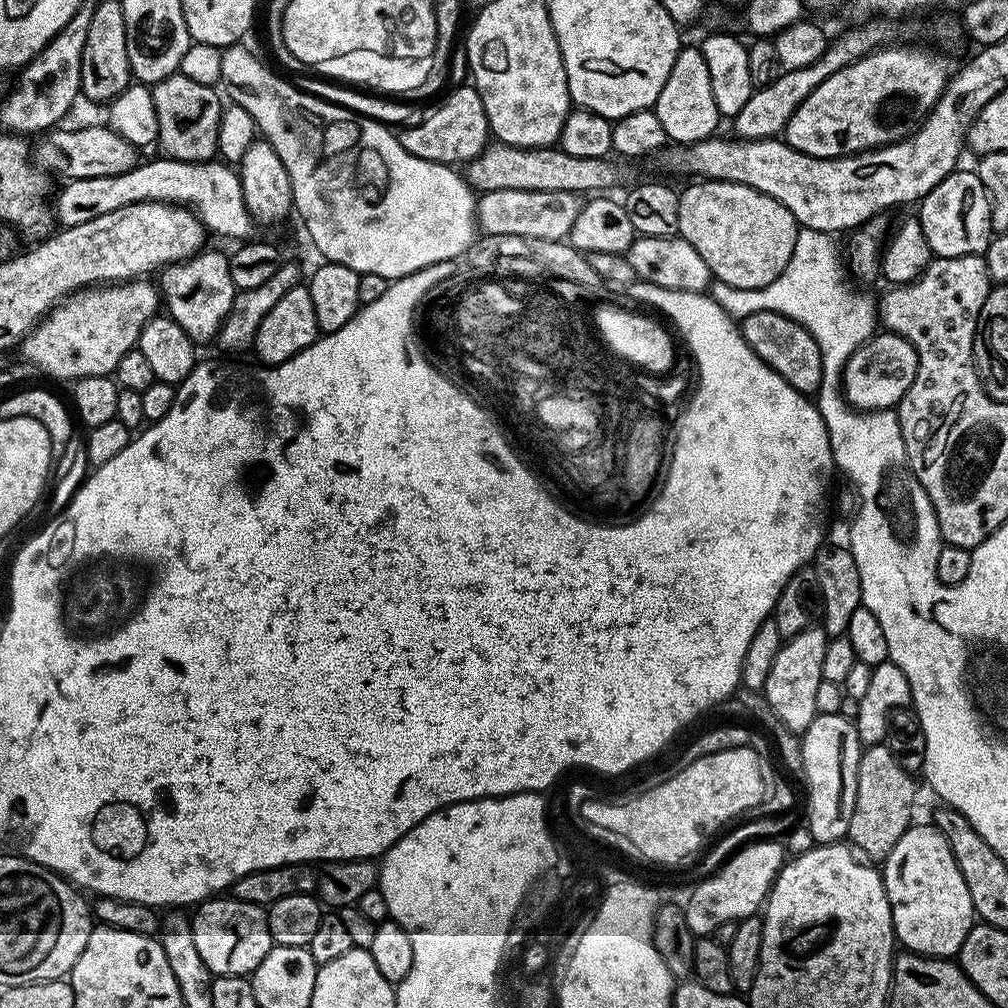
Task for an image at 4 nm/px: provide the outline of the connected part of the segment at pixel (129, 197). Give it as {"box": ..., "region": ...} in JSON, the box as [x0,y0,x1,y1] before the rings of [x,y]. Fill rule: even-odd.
{"box":[54,158,254,242],"region":[[[171,158],[159,159],[148,160],[145,164],[144,161],[137,163],[136,167],[126,170],[126,174],[67,181],[63,185],[65,188],[61,192],[59,189],[54,196],[55,219],[65,228],[82,226],[82,222],[90,222],[90,218],[110,214],[110,210],[118,210],[134,202],[162,202],[192,209],[209,233],[229,236],[235,242],[251,237],[248,235],[252,232],[254,221],[244,201],[235,167],[215,159],[206,160],[203,164]]]}

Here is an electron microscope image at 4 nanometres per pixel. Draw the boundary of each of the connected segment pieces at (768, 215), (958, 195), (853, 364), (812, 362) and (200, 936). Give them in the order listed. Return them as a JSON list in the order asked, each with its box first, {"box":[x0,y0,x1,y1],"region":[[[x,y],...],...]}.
[{"box":[678,179,798,288],"region":[[[703,179],[689,184],[692,185],[685,192],[679,193],[678,234],[683,240],[690,242],[690,246],[694,246],[698,254],[702,254],[702,262],[706,262],[713,277],[719,283],[729,284],[732,288],[761,288],[774,282],[774,278],[778,278],[778,274],[786,270],[790,254],[794,254],[794,242],[798,231],[794,214],[790,214],[790,210],[786,210],[782,202],[745,184]]]},{"box":[918,170,994,256],"region":[[[957,170],[952,172],[930,194],[919,201],[918,219],[930,250],[937,256],[975,256],[988,251],[994,231],[991,226],[991,201],[977,173]]]},{"box":[842,330,918,412],"region":[[[887,330],[867,340],[844,367],[842,391],[845,400],[853,408],[862,412],[882,412],[892,410],[910,390],[910,382],[914,382],[914,374],[918,374],[918,354],[914,346],[906,338]]]},{"box":[740,311,822,396],"region":[[[758,311],[740,322],[747,344],[771,369],[800,393],[812,396],[822,380],[822,356],[813,336],[800,323],[774,311]]]},{"box":[191,898,274,977],"region":[[[209,898],[195,909],[196,916],[191,917],[194,946],[198,946],[198,954],[202,954],[202,962],[206,962],[213,977],[251,977],[258,962],[274,946],[268,929],[268,913],[258,904],[235,898],[220,899],[224,898]]]}]

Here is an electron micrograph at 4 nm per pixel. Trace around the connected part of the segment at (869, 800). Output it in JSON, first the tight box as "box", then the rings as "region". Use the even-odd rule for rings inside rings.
{"box":[847,743,916,862],"region":[[[887,743],[869,744],[861,751],[854,814],[850,814],[847,834],[851,847],[861,857],[883,862],[890,850],[894,850],[898,838],[902,838],[902,834],[912,827],[912,803],[916,800],[916,784],[912,780],[915,780],[913,773],[902,770]]]}

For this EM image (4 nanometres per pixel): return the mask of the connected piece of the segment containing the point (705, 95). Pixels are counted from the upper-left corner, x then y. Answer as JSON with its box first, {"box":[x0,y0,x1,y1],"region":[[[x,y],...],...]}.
{"box":[654,47,722,143],"region":[[[681,47],[678,58],[674,58],[674,66],[670,66],[670,78],[666,78],[662,94],[658,94],[654,111],[671,143],[702,142],[715,133],[712,131],[722,123],[722,117],[714,102],[714,90],[710,90],[710,70],[706,67],[706,58],[699,47]]]}

